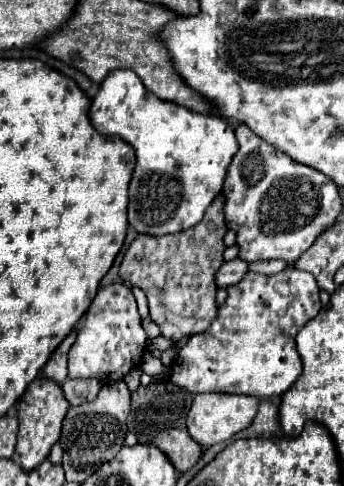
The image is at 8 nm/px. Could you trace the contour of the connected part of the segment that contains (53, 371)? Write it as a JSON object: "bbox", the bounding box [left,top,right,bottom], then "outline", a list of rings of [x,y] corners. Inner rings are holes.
{"bbox":[43,330,75,384],"outline":[[[75,330],[61,342],[61,346],[53,352],[53,356],[49,358],[49,362],[43,366],[43,376],[57,382],[57,384],[63,384],[65,378],[67,378],[67,352],[71,348],[71,344],[75,342]]]}

